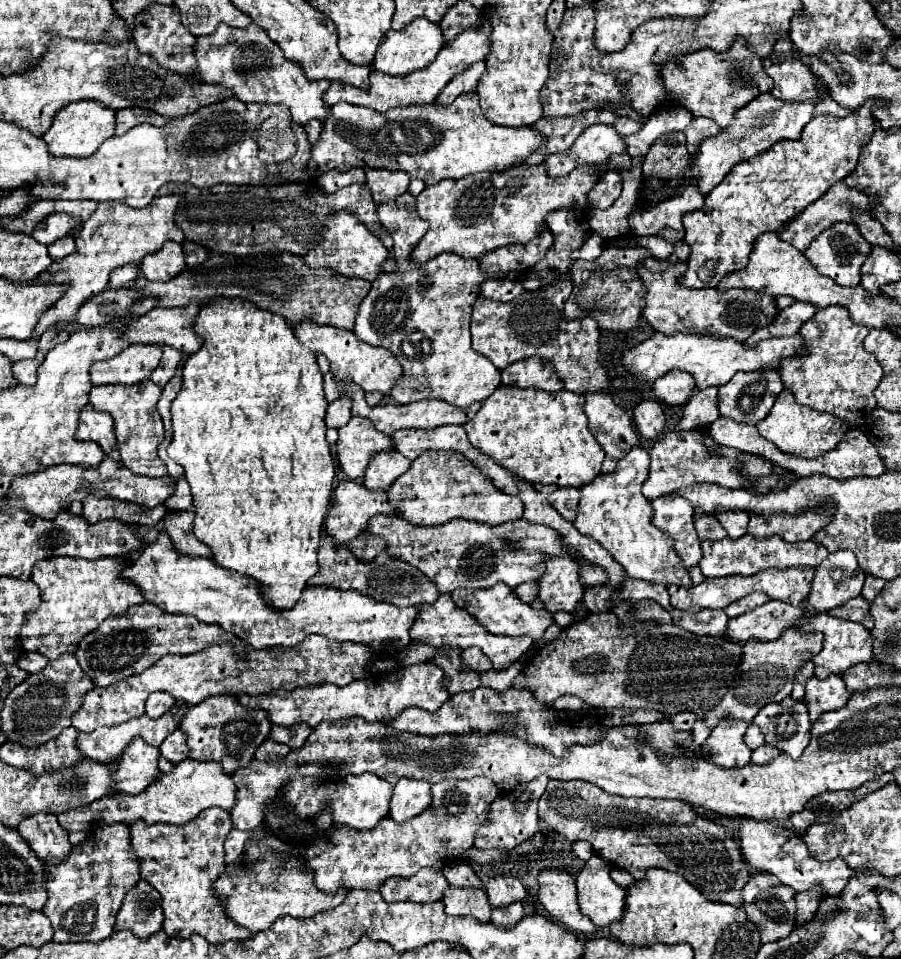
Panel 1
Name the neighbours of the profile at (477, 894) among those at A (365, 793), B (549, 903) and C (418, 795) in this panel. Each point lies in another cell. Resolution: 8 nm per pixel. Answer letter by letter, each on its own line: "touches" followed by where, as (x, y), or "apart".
A: apart
B: apart
C: apart

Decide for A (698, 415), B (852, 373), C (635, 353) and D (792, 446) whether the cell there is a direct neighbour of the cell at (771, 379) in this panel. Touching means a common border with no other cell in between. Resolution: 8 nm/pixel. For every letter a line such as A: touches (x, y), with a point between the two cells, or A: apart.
A: touches (718, 402)
B: touches (781, 379)
C: touches (747, 371)
D: touches (771, 408)

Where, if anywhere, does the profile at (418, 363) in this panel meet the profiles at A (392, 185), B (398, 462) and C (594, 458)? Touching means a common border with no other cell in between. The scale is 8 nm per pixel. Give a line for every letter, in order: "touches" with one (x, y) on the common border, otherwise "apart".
A: touches (393, 199)
B: apart
C: touches (491, 393)

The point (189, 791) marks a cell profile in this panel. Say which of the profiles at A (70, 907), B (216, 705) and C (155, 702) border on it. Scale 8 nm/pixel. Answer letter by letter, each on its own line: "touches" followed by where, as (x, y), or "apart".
A: touches (108, 824)
B: touches (212, 761)
C: apart

